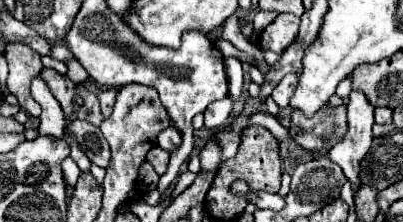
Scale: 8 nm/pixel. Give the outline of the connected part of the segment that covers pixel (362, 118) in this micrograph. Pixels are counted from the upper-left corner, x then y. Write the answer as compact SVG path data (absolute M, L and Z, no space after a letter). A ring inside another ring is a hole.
M351 92L349 96L349 104L347 104L347 132L343 136L341 142L337 142L331 152L329 158L339 164L347 176L347 180L351 182L353 194L361 188L361 180L359 180L359 168L361 168L361 160L365 158L365 154L371 148L371 140L373 140L373 106L367 104L367 98L361 96L361 92Z

